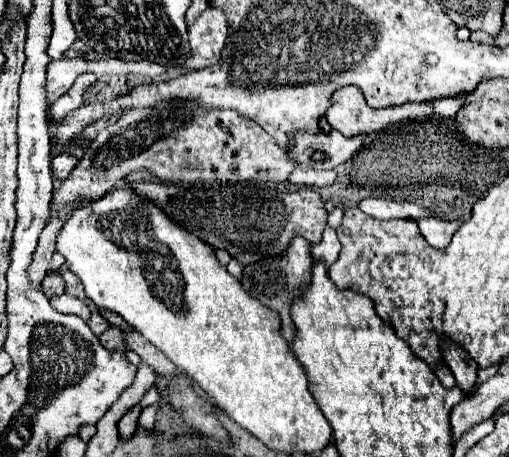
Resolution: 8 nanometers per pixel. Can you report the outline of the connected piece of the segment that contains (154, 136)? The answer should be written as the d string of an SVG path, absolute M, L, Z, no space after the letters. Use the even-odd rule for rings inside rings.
M159 100L157 104L153 104L153 108L141 108L141 110L129 108L123 112L123 116L115 124L103 128L97 134L97 138L91 140L85 156L79 160L73 174L67 180L63 180L61 186L55 190L55 194L53 194L55 206L53 206L47 226L43 228L43 232L39 236L39 244L33 252L33 262L27 268L27 276L29 276L31 284L37 284L37 286L41 284L41 280L47 274L49 260L55 252L57 232L63 226L63 218L75 208L75 204L93 202L93 200L101 198L111 188L115 188L119 184L119 180L127 178L131 172L147 170L153 176L177 186L231 186L231 184L240 184L241 182L262 182L262 180L264 182L285 182L295 166L297 164L289 158L289 154L259 124L253 124L253 120L241 116L239 112L205 110L201 104L197 104L197 100Z

